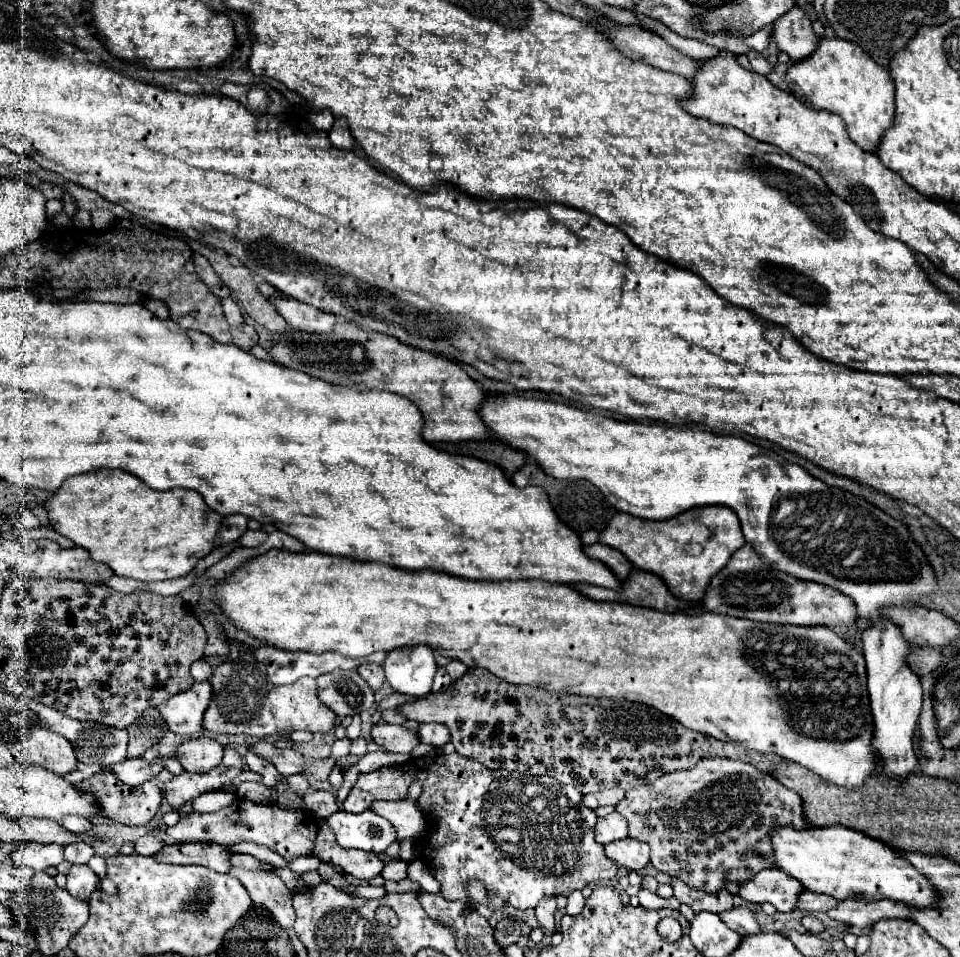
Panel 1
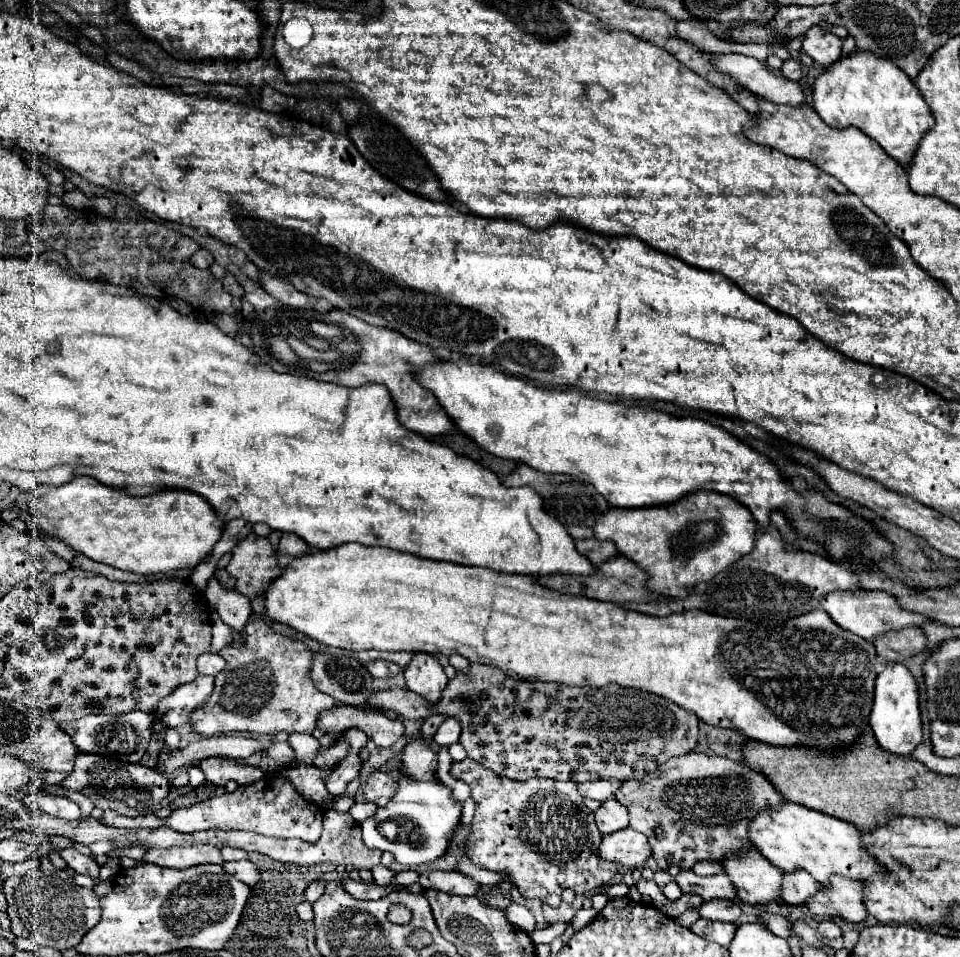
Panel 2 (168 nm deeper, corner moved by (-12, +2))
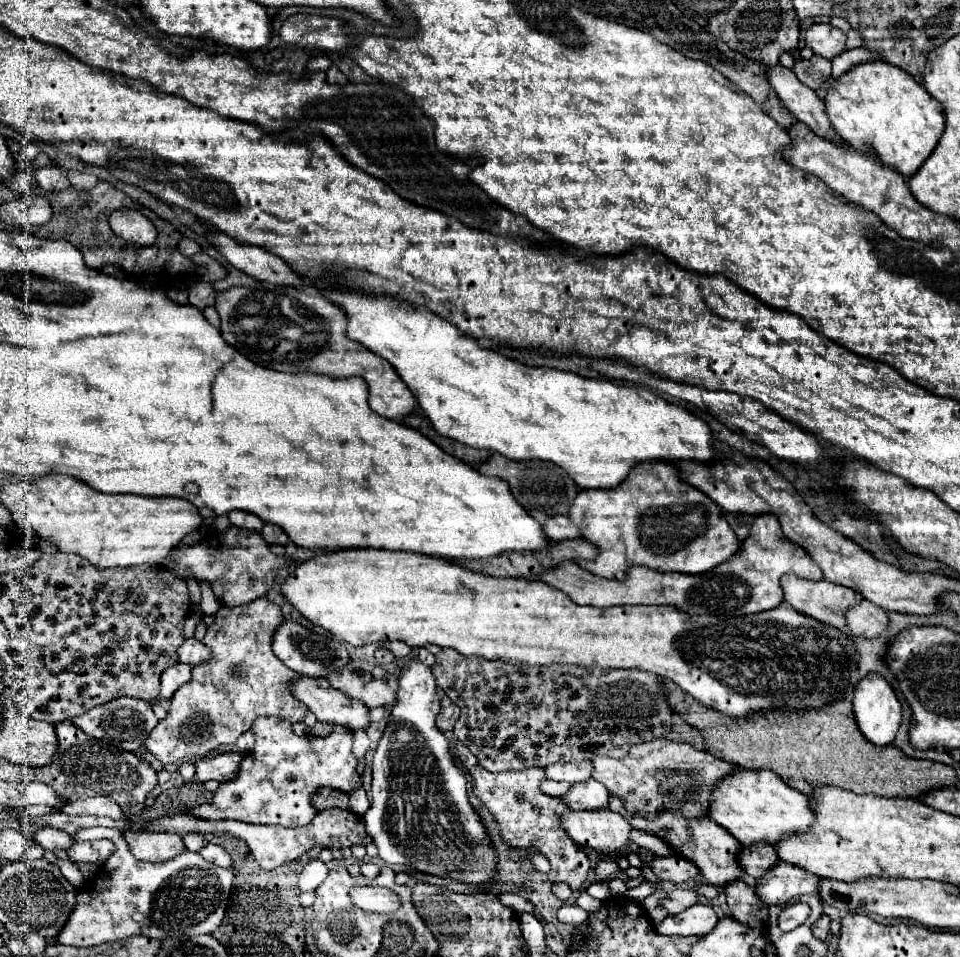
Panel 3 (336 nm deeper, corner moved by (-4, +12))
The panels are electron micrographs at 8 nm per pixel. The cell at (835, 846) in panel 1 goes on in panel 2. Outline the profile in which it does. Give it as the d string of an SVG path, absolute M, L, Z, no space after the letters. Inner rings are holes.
M786 801L780 811L764 811L754 817L750 821L748 835L754 847L784 873L808 871L824 887L830 887L832 875L860 881L870 881L878 875L886 877L886 867L878 863L878 859L874 859L874 855L870 855L862 845L862 831L856 825L810 811L798 803Z

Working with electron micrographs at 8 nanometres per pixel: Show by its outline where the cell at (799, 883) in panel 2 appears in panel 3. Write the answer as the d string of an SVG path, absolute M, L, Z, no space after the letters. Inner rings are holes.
M752 843L738 851L738 865L742 865L742 871L754 879L762 877L762 873L766 873L776 861L778 857L772 845Z

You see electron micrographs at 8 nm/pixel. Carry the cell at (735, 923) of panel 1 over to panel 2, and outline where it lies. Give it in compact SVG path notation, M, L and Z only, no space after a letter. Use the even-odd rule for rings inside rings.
M714 899L710 903L702 903L702 907L698 911L700 911L700 917L704 917L704 919L720 919L720 921L728 921L728 923L736 923L738 917L742 915L742 909L738 903L724 901L724 899Z

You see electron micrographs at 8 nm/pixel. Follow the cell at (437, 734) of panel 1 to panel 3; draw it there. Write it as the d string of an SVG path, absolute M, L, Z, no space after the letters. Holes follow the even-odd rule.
M444 695L442 701L440 701L440 713L438 713L438 721L436 721L438 729L442 729L444 733L450 733L452 727L454 727L454 723L458 721L458 717L460 717L458 705L454 705L454 703Z

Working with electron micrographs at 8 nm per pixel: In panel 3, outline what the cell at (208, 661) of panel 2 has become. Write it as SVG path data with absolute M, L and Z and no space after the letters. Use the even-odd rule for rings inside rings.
M186 639L180 647L178 647L178 661L180 663L188 663L188 665L198 665L198 663L206 663L210 657L210 651L204 647L202 641L198 639Z

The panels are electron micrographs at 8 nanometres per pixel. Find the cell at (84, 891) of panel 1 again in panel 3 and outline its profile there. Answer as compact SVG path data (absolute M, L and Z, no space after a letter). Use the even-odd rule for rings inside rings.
M40 827L32 833L32 839L42 845L44 849L50 849L50 851L56 851L56 849L70 849L72 845L72 837L60 829L54 829L54 827Z

